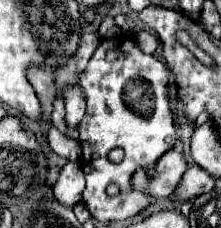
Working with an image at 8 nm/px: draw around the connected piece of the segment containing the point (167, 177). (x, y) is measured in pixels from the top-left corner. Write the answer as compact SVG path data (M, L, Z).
M171 149L155 165L155 173L149 173L147 169L137 169L131 177L131 185L137 191L145 191L145 195L151 195L153 199L168 198L183 177L185 155Z

